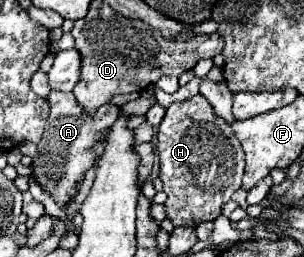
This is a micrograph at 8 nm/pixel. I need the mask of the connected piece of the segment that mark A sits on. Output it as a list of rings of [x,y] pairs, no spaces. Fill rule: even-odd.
[[[52,91],[48,95],[48,101],[50,117],[46,121],[42,141],[38,143],[38,155],[32,159],[32,175],[38,185],[56,201],[56,205],[64,209],[78,193],[86,171],[94,165],[96,153],[92,151],[92,147],[101,140],[102,133],[116,121],[120,109],[112,103],[106,103],[92,117],[86,112],[84,116],[84,110],[76,101],[74,93]]]

